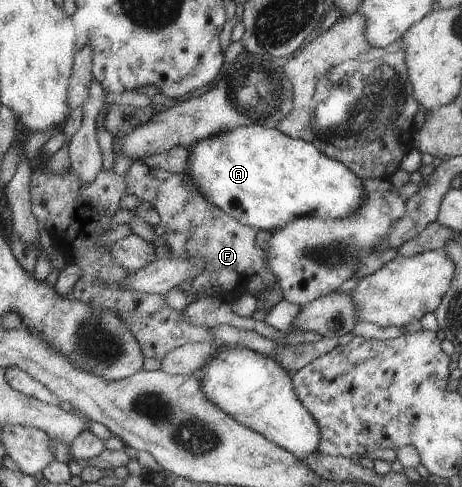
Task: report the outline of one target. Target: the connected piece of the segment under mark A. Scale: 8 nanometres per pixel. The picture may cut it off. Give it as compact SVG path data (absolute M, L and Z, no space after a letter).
M247 125L239 127L229 132L222 132L214 137L202 138L198 142L194 142L188 148L188 160L186 160L186 174L192 178L192 182L196 185L196 190L205 196L212 205L223 210L227 216L234 217L239 224L247 225L248 227L258 230L276 231L288 225L288 222L293 222L296 218L302 216L319 217L323 220L338 221L354 215L363 204L367 193L362 189L362 180L356 177L346 165L339 161L328 159L323 153L320 153L310 142L302 141L301 139L294 139L279 132L276 128L265 128L263 125Z

